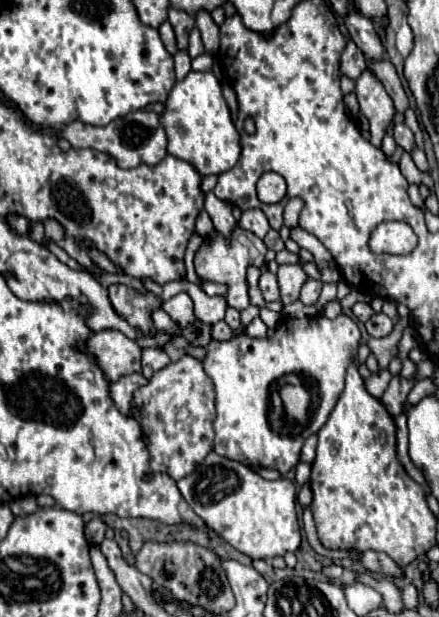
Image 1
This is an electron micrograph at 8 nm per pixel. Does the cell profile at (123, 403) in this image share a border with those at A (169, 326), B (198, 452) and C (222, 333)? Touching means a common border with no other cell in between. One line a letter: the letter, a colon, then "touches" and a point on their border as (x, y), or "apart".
A: apart
B: touches (134, 392)
C: apart

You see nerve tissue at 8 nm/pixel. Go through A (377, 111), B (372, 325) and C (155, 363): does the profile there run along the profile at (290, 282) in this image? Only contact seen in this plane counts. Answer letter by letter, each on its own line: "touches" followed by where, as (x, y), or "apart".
A: apart
B: apart
C: apart

